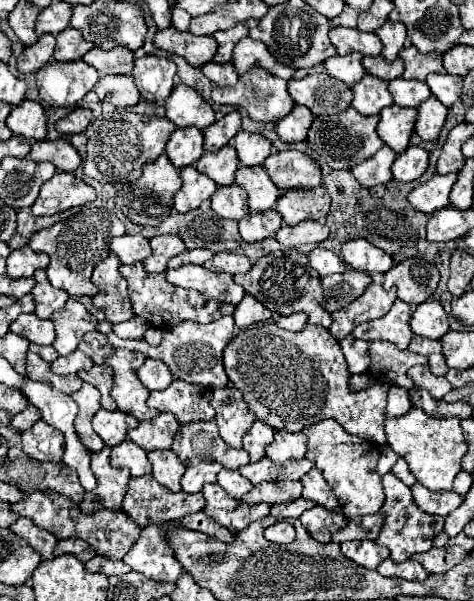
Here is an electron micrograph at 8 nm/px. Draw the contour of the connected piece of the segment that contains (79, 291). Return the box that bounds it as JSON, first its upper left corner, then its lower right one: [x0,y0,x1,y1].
[29,188,125,298]

